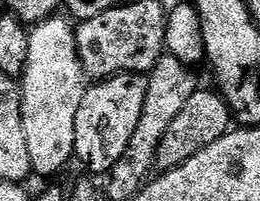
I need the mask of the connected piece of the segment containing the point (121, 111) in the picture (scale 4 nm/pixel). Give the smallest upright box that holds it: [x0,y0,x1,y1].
[74,72,148,175]

